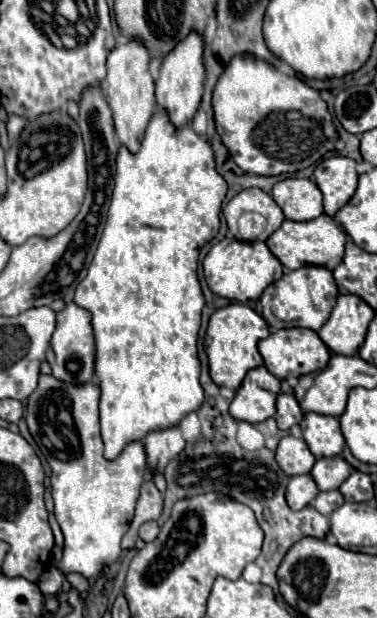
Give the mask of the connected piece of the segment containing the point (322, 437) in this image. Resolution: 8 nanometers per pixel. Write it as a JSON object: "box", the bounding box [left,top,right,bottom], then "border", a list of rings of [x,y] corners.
{"box":[301,412,345,458],"border":[[[307,412],[301,420],[301,430],[315,458],[339,456],[345,448],[345,438],[341,434],[339,420],[333,416]]]}

